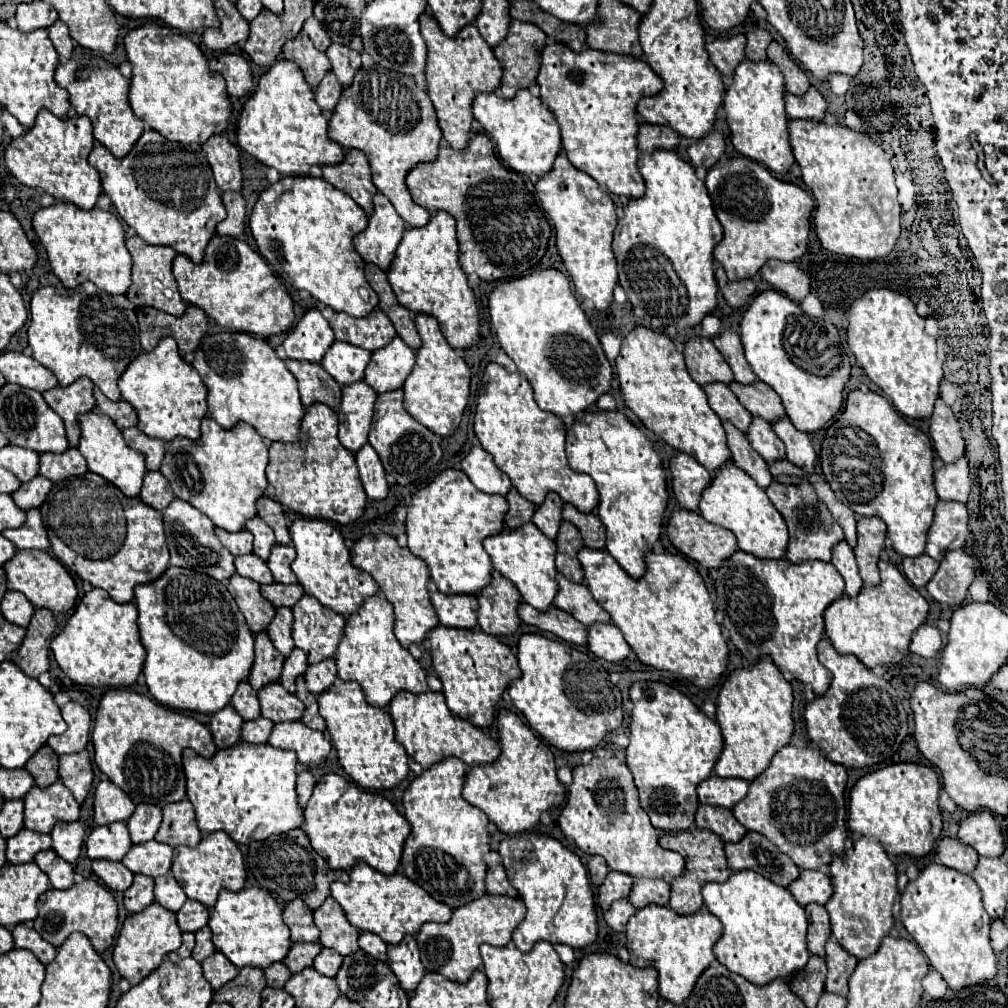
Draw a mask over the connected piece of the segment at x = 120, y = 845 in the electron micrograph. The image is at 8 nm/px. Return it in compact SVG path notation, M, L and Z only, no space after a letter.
M114 821L110 825L94 827L86 837L86 853L90 859L110 859L120 861L130 849L132 841L124 821Z

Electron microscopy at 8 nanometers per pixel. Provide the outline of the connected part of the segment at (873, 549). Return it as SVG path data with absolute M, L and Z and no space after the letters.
M860 517L858 519L858 543L854 547L854 555L858 561L860 577L866 585L880 583L878 575L878 559L886 539L886 525L878 517Z

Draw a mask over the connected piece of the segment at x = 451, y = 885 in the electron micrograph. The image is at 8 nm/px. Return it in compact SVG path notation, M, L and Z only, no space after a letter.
M446 757L416 775L404 791L404 817L412 831L404 843L400 871L448 907L460 907L484 893L486 865L482 855L490 851L486 831L488 817L462 799L462 779L468 765L458 757Z

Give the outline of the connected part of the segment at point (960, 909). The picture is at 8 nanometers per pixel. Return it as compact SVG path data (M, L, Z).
M930 863L918 871L916 879L910 879L906 889L900 893L900 921L918 947L930 959L930 965L946 979L952 991L958 991L968 985L986 983L996 975L996 955L990 947L990 915L982 907L982 895L974 879L966 873L952 871L940 863Z

